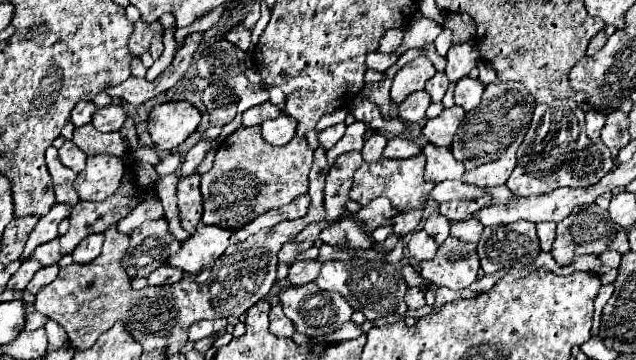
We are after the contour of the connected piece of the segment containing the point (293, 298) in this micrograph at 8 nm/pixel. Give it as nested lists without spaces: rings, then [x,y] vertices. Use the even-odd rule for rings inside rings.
[[[307,283],[301,287],[285,287],[279,299],[281,299],[283,313],[293,321],[295,331],[307,335],[309,339],[335,333],[343,323],[351,321],[351,315],[353,315],[353,307],[339,293],[315,289],[313,283]]]

